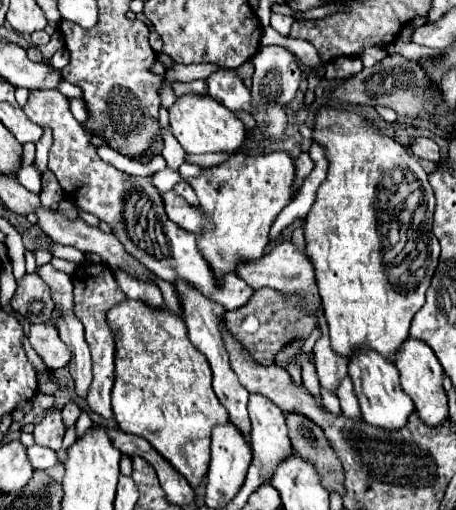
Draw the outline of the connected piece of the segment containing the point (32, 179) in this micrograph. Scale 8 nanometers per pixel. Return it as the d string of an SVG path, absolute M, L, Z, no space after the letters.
M30 165L30 167L20 167L18 171L16 171L16 181L20 183L20 185L24 185L28 191L32 191L32 193L40 193L40 173L38 173L38 169L34 167L34 165Z

